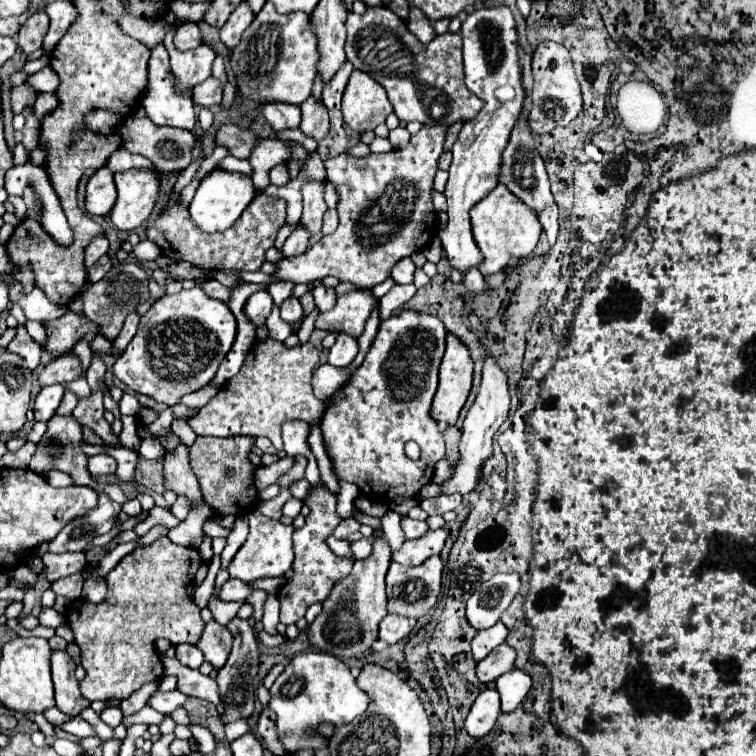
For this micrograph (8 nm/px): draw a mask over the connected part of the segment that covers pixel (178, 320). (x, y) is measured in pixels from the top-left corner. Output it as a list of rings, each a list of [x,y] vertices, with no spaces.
[[[199,286],[157,300],[141,318],[135,338],[113,364],[113,374],[133,392],[151,396],[165,406],[179,404],[181,396],[209,384],[221,360],[235,342],[237,320],[229,306],[207,296]]]

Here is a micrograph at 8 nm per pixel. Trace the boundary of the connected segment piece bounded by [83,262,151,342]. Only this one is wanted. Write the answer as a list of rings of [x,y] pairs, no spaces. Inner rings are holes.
[[[115,264],[111,268],[111,272],[101,280],[101,282],[95,282],[91,284],[91,288],[87,292],[83,292],[83,312],[85,316],[99,326],[99,332],[109,340],[113,342],[121,328],[123,328],[123,322],[125,322],[125,316],[129,312],[135,310],[135,306],[139,306],[141,302],[145,300],[151,300],[149,296],[149,288],[147,288],[147,274],[145,270],[139,266],[139,264]]]

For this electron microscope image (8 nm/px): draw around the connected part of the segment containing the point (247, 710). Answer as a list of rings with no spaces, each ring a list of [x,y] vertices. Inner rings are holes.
[[[233,618],[225,626],[233,634],[233,650],[229,654],[227,664],[219,670],[217,674],[217,684],[219,684],[219,698],[225,708],[223,714],[223,724],[229,724],[239,718],[249,718],[253,714],[255,706],[255,676],[259,672],[259,640],[257,640],[257,630],[253,628],[251,620],[241,620]]]

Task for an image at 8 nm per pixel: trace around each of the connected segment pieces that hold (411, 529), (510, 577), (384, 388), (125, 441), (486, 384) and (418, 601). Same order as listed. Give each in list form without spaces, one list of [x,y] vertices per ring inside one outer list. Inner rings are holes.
[[[401,518],[401,528],[405,532],[405,538],[421,538],[429,526],[425,522],[419,522],[419,520],[411,520],[411,518]]]
[[[495,574],[491,580],[483,582],[477,592],[467,600],[465,618],[475,630],[487,630],[499,622],[503,610],[513,602],[519,592],[519,574]]]
[[[403,310],[383,320],[363,364],[343,388],[339,402],[323,414],[321,430],[327,454],[333,460],[333,470],[339,478],[359,486],[361,494],[391,502],[395,496],[417,496],[419,490],[431,482],[433,466],[445,456],[443,434],[437,422],[431,420],[429,408],[437,390],[437,370],[445,352],[447,330],[443,322],[431,314]],[[415,440],[421,448],[421,460],[411,460],[405,454],[405,442]]]
[[[123,416],[121,422],[123,422],[123,432],[119,434],[119,442],[125,448],[137,452],[139,444],[141,444],[141,438],[137,436],[137,420],[133,416]]]
[[[493,358],[485,360],[483,366],[483,380],[481,380],[481,388],[479,394],[473,402],[473,406],[467,412],[465,424],[463,424],[463,434],[461,434],[461,442],[459,442],[459,460],[453,466],[451,472],[451,480],[445,480],[441,484],[441,492],[443,494],[469,494],[475,490],[475,484],[479,480],[481,468],[485,466],[485,462],[491,458],[493,448],[493,436],[499,430],[499,426],[507,420],[507,412],[509,412],[509,390],[507,390],[507,376],[505,372],[495,364]]]
[[[431,556],[421,566],[415,566],[415,568],[391,562],[387,572],[387,596],[389,596],[387,610],[391,614],[409,616],[413,620],[425,616],[437,604],[437,596],[441,590],[441,570],[443,570],[443,562],[439,556]]]

